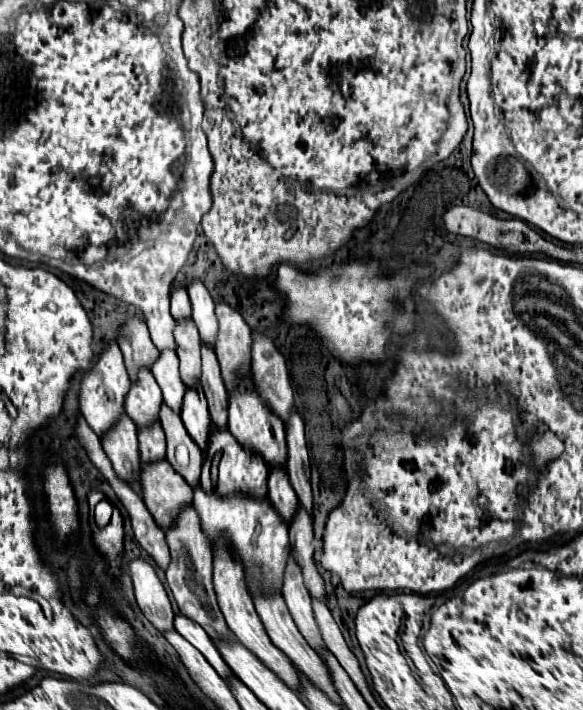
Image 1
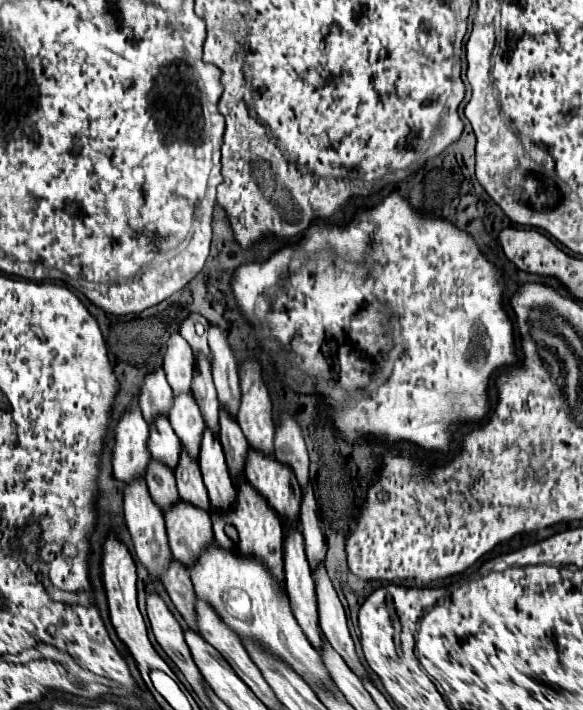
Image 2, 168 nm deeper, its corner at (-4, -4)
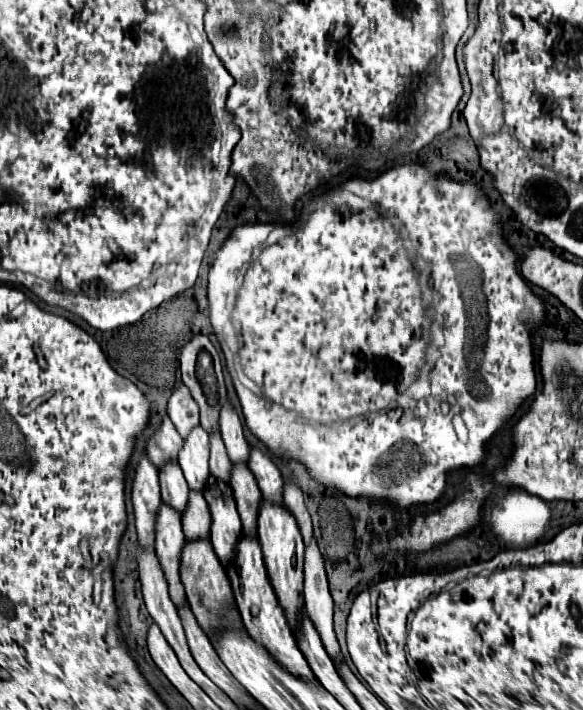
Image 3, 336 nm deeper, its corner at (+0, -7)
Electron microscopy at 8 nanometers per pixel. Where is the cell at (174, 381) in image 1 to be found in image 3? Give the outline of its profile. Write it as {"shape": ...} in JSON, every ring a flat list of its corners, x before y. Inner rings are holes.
{"shape":[[201,425,193,427,179,449,179,465,191,489,201,491,207,483,209,471,209,435]]}

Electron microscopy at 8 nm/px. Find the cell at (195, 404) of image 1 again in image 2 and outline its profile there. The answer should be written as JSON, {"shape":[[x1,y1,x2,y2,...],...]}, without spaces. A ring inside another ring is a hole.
{"shape":[[205,430,205,434,203,434,199,468,201,468,203,482,209,492,211,510,227,512,227,508,231,508,231,504,235,504,235,484,227,472,227,464,225,464,225,456,223,456,219,438,211,430]]}

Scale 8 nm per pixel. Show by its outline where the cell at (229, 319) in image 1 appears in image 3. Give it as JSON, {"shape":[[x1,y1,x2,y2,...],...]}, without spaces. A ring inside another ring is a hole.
{"shape":[[251,447,249,453,249,469,257,479,257,485,263,493,263,499,281,503,283,501,283,479,281,473,277,469,277,465,269,459,269,455,265,455,259,447]]}

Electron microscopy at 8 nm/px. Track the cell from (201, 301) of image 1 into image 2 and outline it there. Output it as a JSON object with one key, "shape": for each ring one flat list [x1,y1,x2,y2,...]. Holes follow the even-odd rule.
{"shape":[[217,326,209,328,209,348,213,354,213,382,217,388,217,398,229,412,229,416,237,418,241,402,237,364,231,346,227,342,227,336]]}

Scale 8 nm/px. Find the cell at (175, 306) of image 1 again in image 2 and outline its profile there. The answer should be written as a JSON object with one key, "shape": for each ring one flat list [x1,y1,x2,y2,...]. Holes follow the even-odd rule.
{"shape":[[189,314,181,324,181,336,191,346,193,356,197,358,199,354,205,354,211,362,211,350,207,344,207,330,209,330,209,322,199,314]]}

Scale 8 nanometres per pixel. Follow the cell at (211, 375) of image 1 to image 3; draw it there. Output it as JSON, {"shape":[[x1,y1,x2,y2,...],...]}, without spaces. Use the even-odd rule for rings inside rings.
{"shape":[[233,463,229,485,233,489,233,497,237,503,237,511,241,515,243,533,253,535,257,527,257,511,261,501,261,491,249,467,245,463]]}

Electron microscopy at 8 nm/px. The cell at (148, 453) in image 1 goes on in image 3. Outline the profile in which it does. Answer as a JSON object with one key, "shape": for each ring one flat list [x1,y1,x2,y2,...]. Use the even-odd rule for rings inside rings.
{"shape":[[161,503,155,519,155,549,159,561,163,563,163,571,169,583,169,593,175,605,183,603,185,591,179,581,179,553,185,543,185,535,181,529,181,515,173,507]]}

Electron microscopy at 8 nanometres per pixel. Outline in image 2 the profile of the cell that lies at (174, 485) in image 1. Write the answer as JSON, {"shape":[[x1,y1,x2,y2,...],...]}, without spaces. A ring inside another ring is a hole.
{"shape":[[177,502,165,512,165,524,169,534,169,546,177,562,187,570,201,556,201,552,215,540,213,524,205,510]]}

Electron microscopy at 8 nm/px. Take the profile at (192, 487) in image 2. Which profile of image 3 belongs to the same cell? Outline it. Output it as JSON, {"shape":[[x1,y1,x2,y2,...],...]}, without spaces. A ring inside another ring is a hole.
{"shape":[[189,491,189,503,187,511,183,511,183,531,185,539,207,539,211,527,211,513,207,507,207,501,199,491]]}

